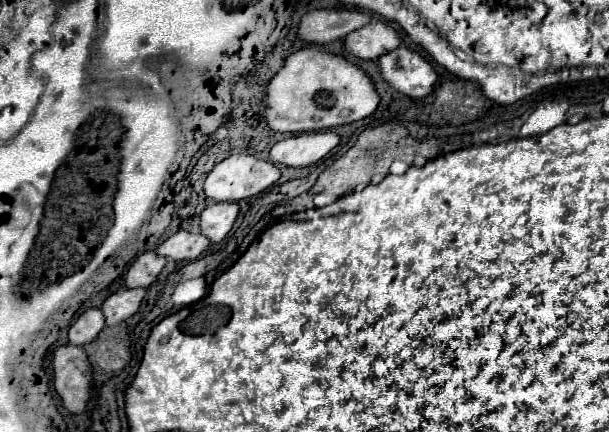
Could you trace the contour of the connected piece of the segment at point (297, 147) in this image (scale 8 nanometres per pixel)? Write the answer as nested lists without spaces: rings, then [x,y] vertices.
[[[327,130],[327,132],[311,132],[311,134],[297,134],[273,144],[269,156],[275,164],[287,164],[293,168],[305,168],[321,158],[325,158],[337,144],[341,136]]]

